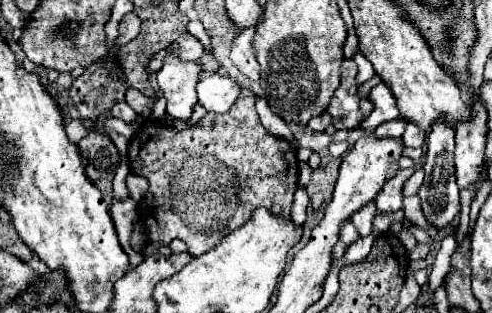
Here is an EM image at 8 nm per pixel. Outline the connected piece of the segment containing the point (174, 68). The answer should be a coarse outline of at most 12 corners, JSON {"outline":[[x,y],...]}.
{"outline":[[164,58],[158,86],[166,114],[190,118],[202,64]]}

